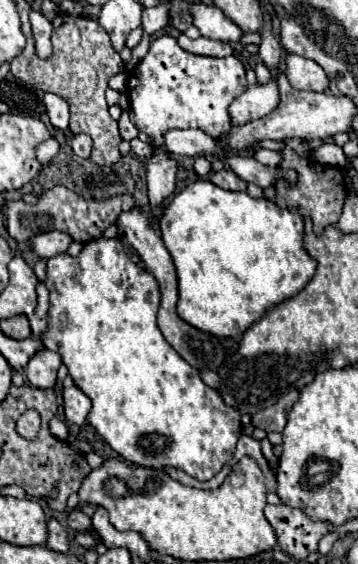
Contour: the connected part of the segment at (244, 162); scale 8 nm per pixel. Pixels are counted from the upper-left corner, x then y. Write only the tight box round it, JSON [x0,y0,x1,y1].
[222,151,296,189]

